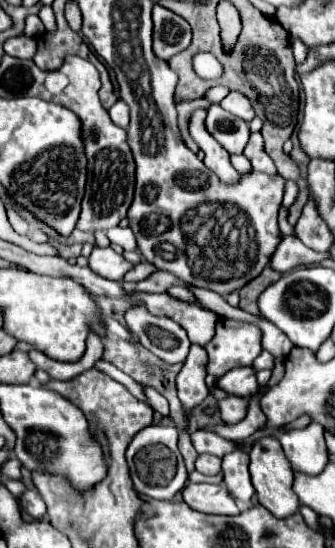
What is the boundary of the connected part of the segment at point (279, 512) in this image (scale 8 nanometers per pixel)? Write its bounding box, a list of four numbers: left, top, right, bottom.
[250,436,300,518]

